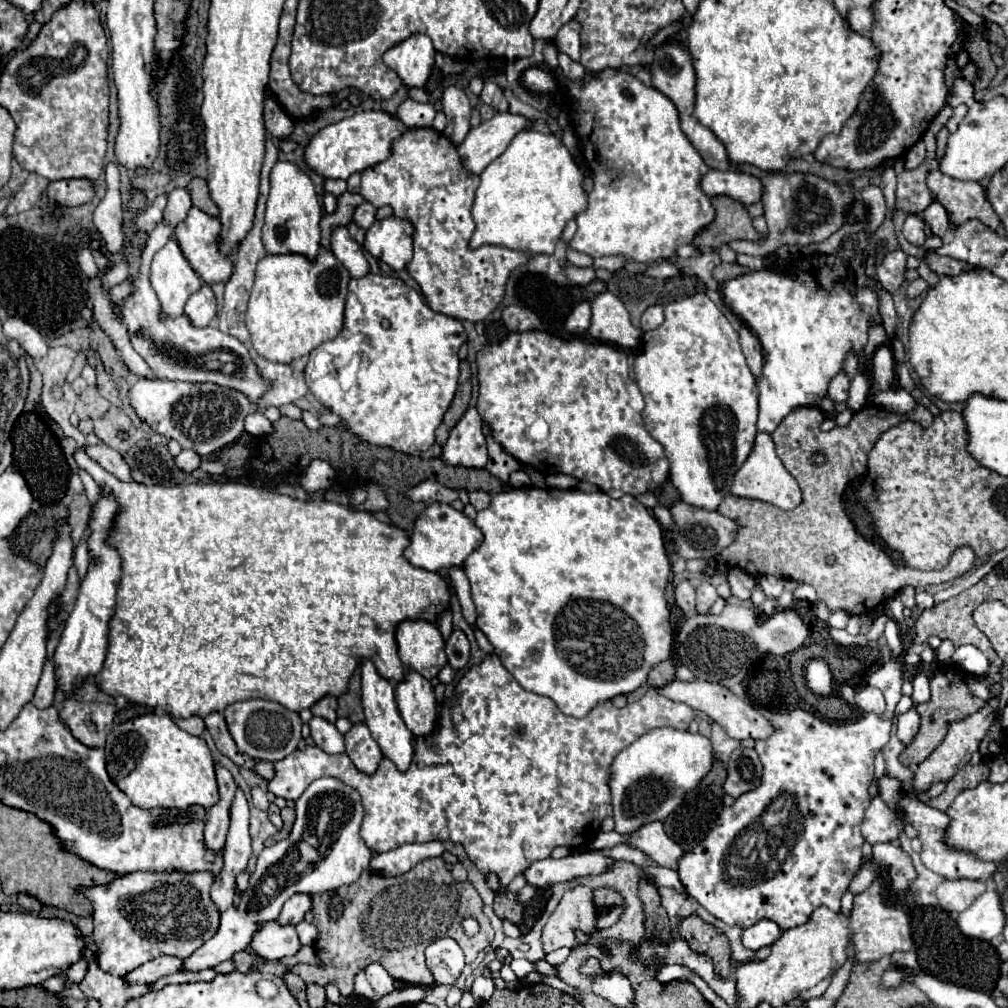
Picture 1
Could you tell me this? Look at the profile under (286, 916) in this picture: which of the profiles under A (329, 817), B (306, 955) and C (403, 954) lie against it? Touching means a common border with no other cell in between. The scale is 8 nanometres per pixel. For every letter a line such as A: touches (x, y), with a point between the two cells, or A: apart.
A: touches (288, 899)
B: apart
C: touches (309, 908)

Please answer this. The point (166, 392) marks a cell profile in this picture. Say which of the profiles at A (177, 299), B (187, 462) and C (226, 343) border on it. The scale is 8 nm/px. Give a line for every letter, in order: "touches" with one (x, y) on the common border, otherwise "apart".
A: apart
B: touches (194, 451)
C: touches (208, 382)

